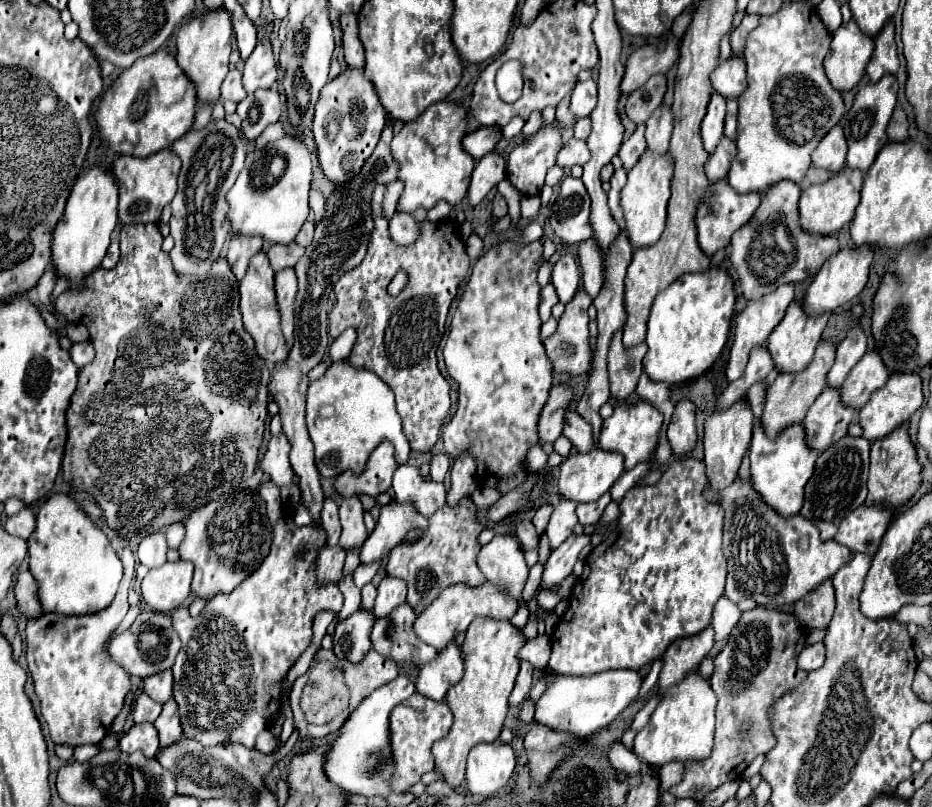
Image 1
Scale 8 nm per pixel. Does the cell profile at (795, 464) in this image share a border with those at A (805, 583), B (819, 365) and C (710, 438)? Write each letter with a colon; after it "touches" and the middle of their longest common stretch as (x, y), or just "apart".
A: touches (767, 505)
B: touches (779, 433)
C: touches (751, 437)

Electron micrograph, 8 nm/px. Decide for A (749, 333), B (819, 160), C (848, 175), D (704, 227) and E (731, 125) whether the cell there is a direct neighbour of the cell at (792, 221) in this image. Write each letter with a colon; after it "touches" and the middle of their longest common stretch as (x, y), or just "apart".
A: touches (769, 290)
B: apart
C: touches (802, 226)
D: touches (747, 221)
E: apart

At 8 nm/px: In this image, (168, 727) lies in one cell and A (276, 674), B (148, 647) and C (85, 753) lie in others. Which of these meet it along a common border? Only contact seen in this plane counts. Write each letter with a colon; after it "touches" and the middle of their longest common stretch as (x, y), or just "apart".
A: touches (179, 716)
B: apart
C: apart

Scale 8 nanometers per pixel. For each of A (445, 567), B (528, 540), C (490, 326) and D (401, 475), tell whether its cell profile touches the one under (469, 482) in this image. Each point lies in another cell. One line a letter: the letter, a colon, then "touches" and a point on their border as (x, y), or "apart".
A: touches (459, 501)
B: apart
C: touches (475, 464)
D: touches (445, 496)

